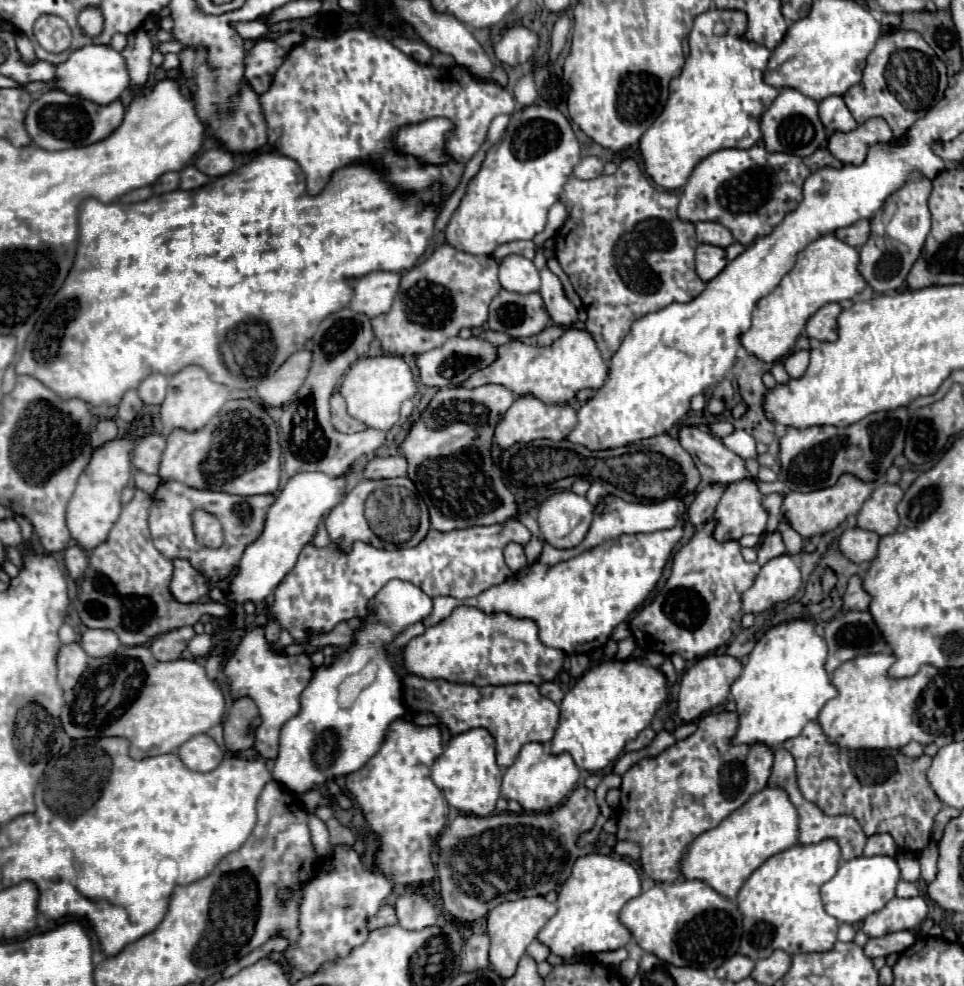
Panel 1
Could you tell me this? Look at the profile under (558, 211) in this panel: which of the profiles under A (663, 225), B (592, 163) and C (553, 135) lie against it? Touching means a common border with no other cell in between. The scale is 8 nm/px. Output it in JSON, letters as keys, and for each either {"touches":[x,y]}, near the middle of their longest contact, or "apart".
{"A":{"touches":[564,219]},"B":"apart","C":{"touches":[546,219]}}

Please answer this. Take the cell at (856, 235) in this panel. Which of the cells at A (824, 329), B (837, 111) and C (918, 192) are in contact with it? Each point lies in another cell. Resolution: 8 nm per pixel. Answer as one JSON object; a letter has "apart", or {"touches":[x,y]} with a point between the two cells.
{"A":"apart","B":"apart","C":{"touches":[870,234]}}

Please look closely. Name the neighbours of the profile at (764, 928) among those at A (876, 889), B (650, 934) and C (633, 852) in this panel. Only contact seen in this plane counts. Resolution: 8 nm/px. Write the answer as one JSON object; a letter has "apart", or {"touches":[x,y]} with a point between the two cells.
{"A":{"touches":[821,896]},"B":{"touches":[741,924]},"C":"apart"}

